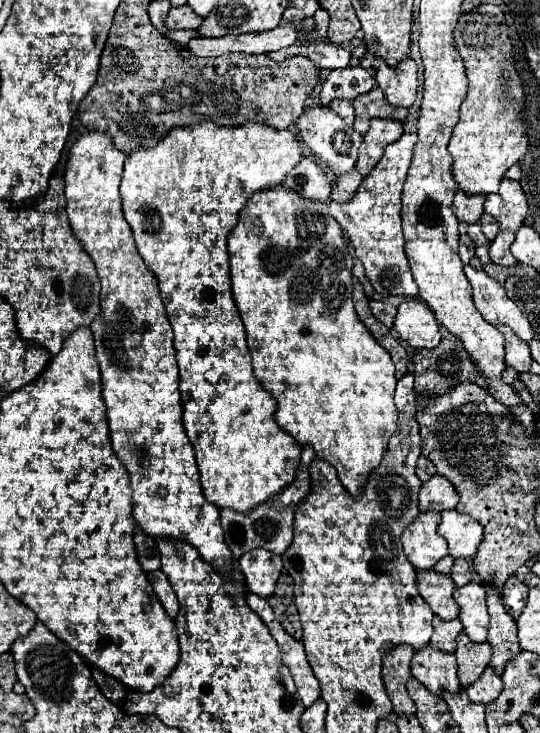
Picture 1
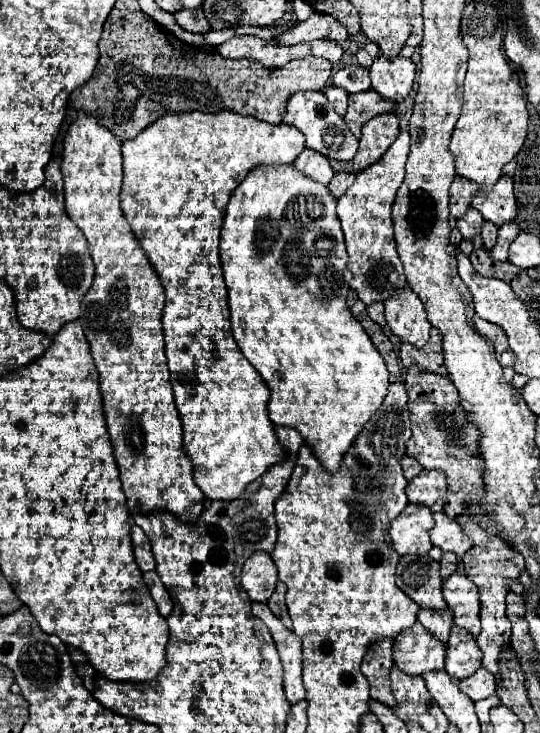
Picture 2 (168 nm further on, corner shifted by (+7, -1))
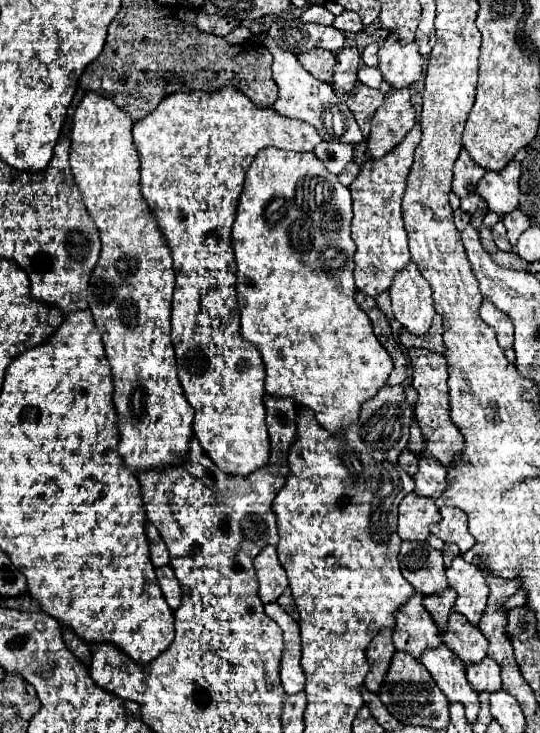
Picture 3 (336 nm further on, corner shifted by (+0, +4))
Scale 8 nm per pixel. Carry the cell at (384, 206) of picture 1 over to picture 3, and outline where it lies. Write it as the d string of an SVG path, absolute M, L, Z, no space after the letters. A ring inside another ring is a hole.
M415 125L405 139L385 157L367 161L357 179L349 185L353 197L353 225L351 237L357 245L355 251L355 285L369 297L377 297L379 293L391 287L391 281L399 269L411 263L409 249L407 249L407 233L403 229L401 217L401 199L405 191L407 173L413 163L413 151L421 141L421 127Z

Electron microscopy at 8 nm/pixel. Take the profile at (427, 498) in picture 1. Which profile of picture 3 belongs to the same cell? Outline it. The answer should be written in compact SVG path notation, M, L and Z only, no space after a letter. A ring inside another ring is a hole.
M419 457L419 471L413 475L415 493L425 497L441 497L447 487L447 471L433 457Z

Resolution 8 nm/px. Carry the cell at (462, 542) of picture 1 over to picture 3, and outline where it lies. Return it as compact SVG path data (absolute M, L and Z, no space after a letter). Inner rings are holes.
M441 507L439 513L443 519L441 523L431 525L431 533L443 539L445 543L455 543L461 553L469 551L475 545L475 539L467 529L467 515L455 507Z

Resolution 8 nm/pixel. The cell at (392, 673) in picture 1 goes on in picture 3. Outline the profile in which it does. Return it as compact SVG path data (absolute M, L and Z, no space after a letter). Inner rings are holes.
M383 629L367 647L367 661L369 661L371 669L367 673L365 687L373 693L379 693L379 687L387 675L387 667L395 653L391 635L393 635L393 629Z

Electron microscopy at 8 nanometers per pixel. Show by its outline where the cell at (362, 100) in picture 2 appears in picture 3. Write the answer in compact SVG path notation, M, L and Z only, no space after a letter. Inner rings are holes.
M357 83L353 93L343 95L343 101L347 103L351 113L355 115L355 121L359 123L363 135L367 137L373 113L383 105L385 93L381 89L371 89L371 87L363 85L363 83Z

